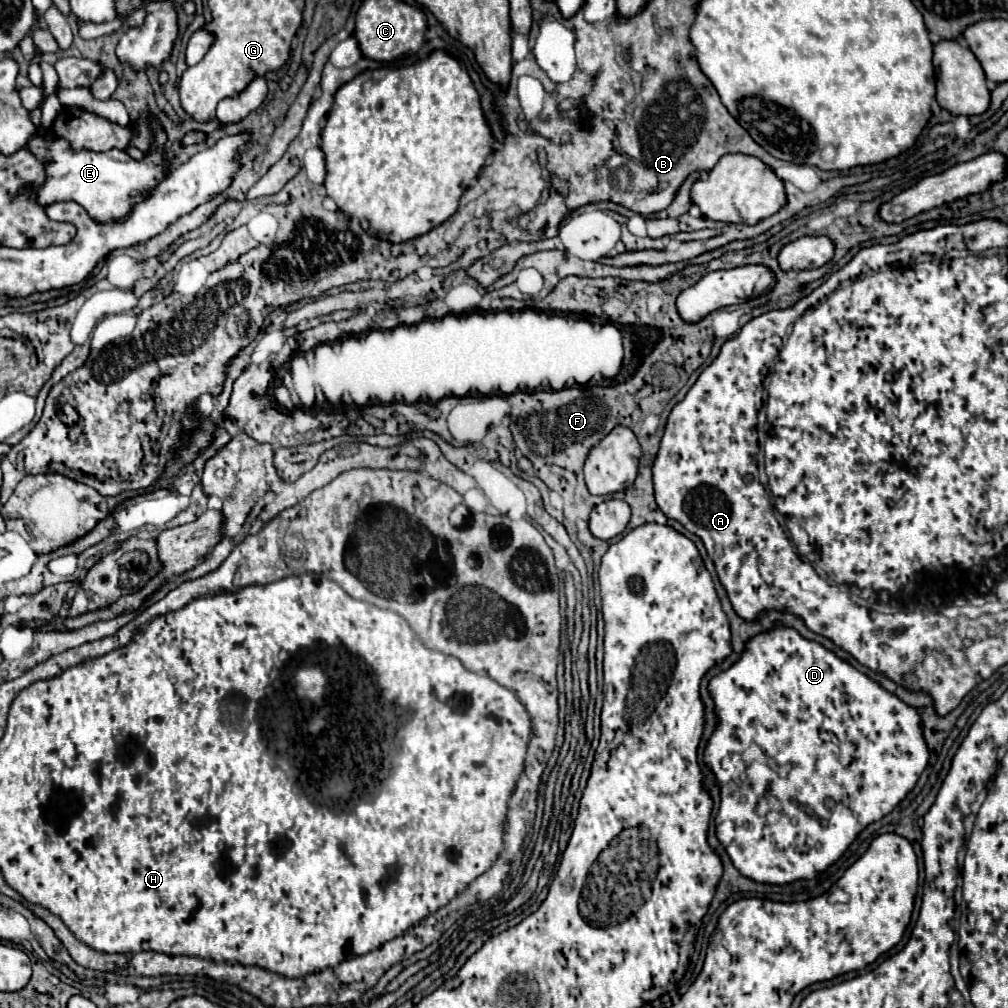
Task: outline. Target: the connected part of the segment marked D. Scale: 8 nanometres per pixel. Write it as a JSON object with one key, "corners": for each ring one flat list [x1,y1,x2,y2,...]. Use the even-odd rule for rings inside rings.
{"corners":[[778,625,770,633,756,635,754,639,750,639,746,649,744,649,744,653,742,653,742,657,728,671,722,671,720,675,716,675,710,681,708,687,710,687,710,695,712,695,714,703,716,703,718,717,720,717,720,725,714,731,714,735,710,737,710,741,708,741,706,749,704,749,704,761,714,771,716,779,720,783,720,797,722,797,720,799,720,811,716,815,716,835,722,841,722,845,726,847,734,867,744,877,750,877,754,881,784,885,784,883,790,883,790,881,796,881,796,879,812,879,818,871,824,871,828,865,832,865,844,853,844,849,856,839,860,829,864,829,872,821,878,821,880,817,890,813,906,797,906,793,916,785,920,773,924,771,924,767,928,763,928,747,924,745,924,737,920,733,920,711,904,705,900,699,896,699,892,693,888,693,882,687,878,687,864,673,860,673,858,669,854,669,846,661,838,659,834,653,824,649,820,643,806,641,794,629,784,629,784,627],[822,731,834,733,838,737,838,741,850,741,856,747,848,767,840,765,838,747,834,747,832,743,824,743,820,739],[750,745,758,745,764,751,768,761,764,761,764,763,758,763,758,761,746,763,742,759,742,751,746,751],[760,805,768,805,768,809,764,809,764,813,760,813]]}

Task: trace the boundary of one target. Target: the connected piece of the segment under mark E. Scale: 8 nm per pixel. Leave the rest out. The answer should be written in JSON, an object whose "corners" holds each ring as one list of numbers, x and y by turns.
{"corners":[[152,123,154,127,154,141,156,149,144,157,142,161,134,161,126,151,106,151,106,153,92,153,92,151,72,151,68,141,64,139,48,139,44,135,30,137,24,145,26,151,30,151,46,171,46,181,42,185,34,185,32,191,36,195,36,203,42,207,48,207,58,201,76,201,80,203,88,215,96,221,122,221,128,213,132,203,140,201,146,191,150,191,156,181,164,179,164,143,166,133,160,129,158,123]]}

